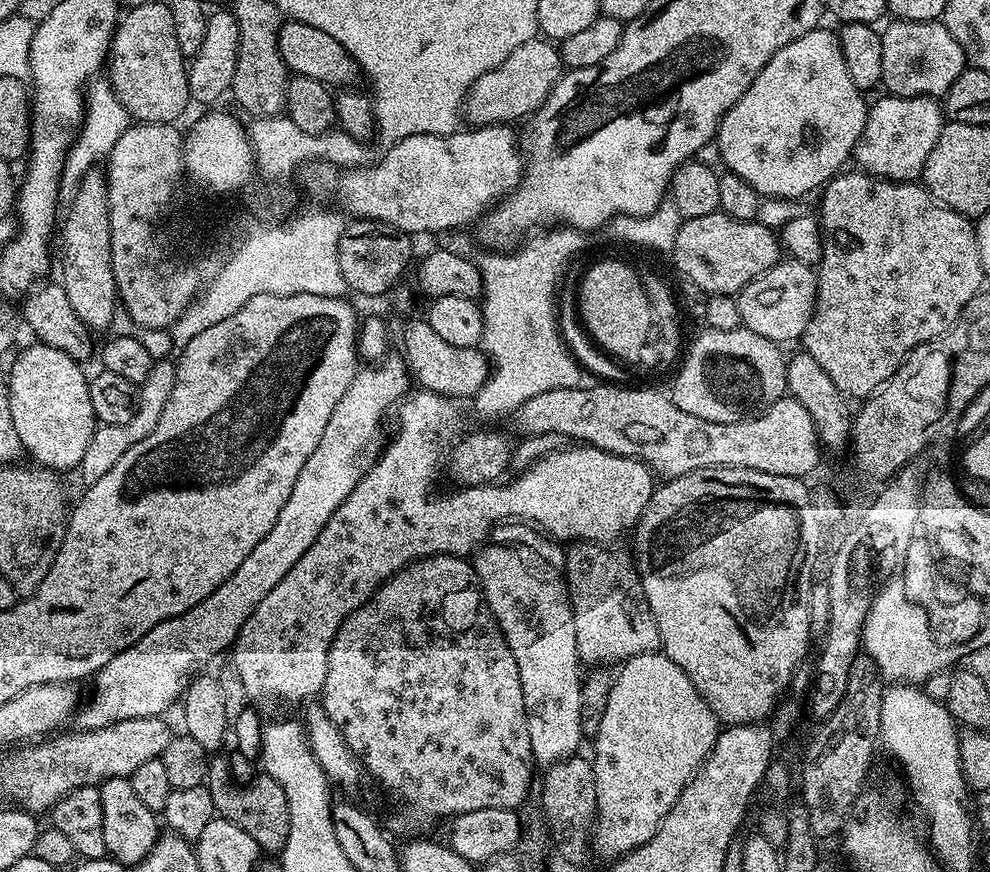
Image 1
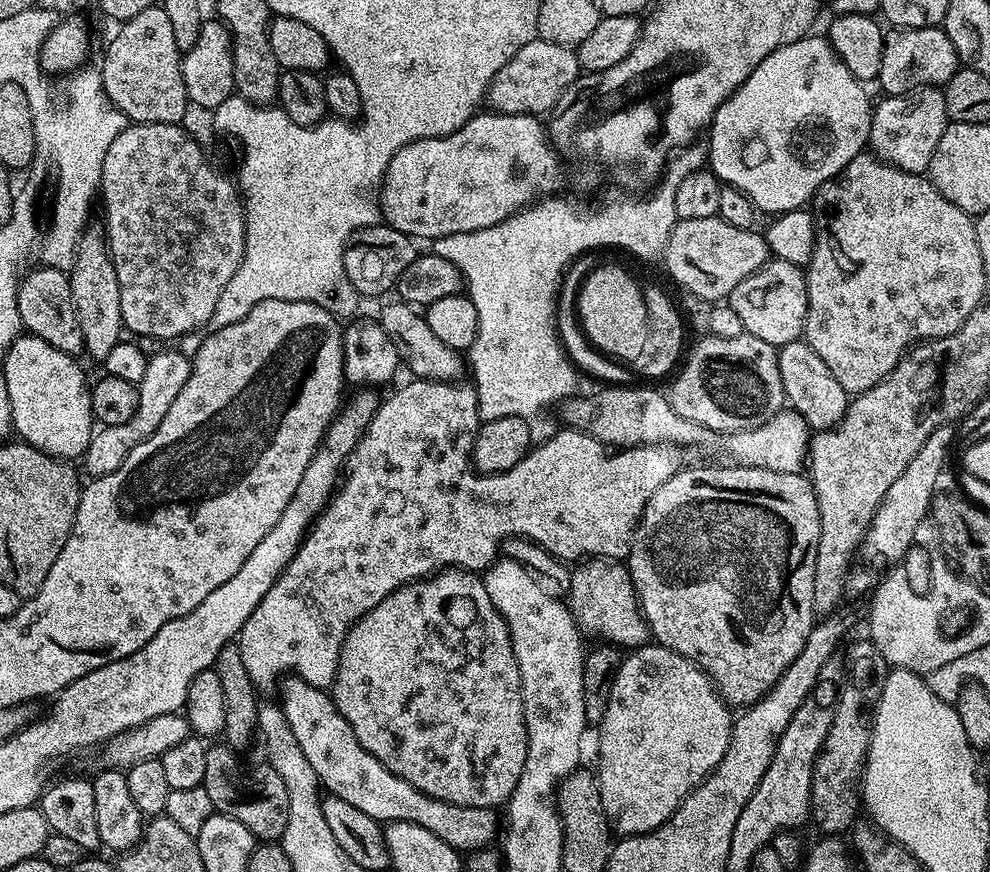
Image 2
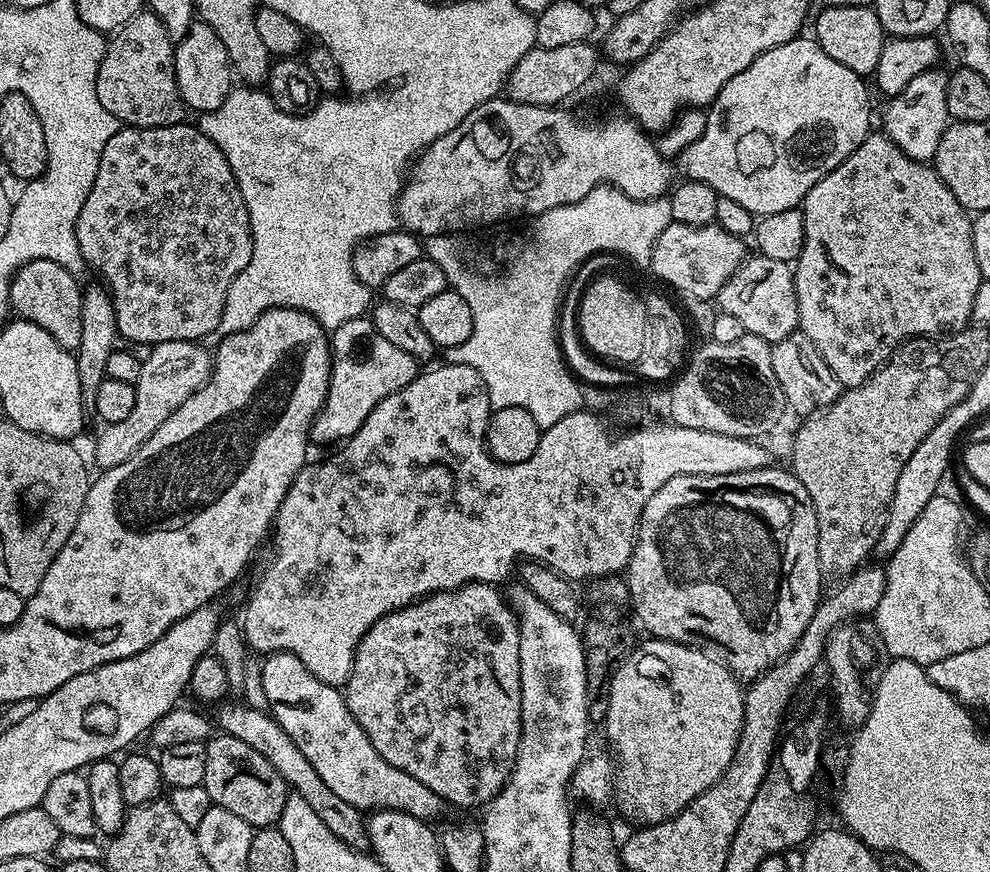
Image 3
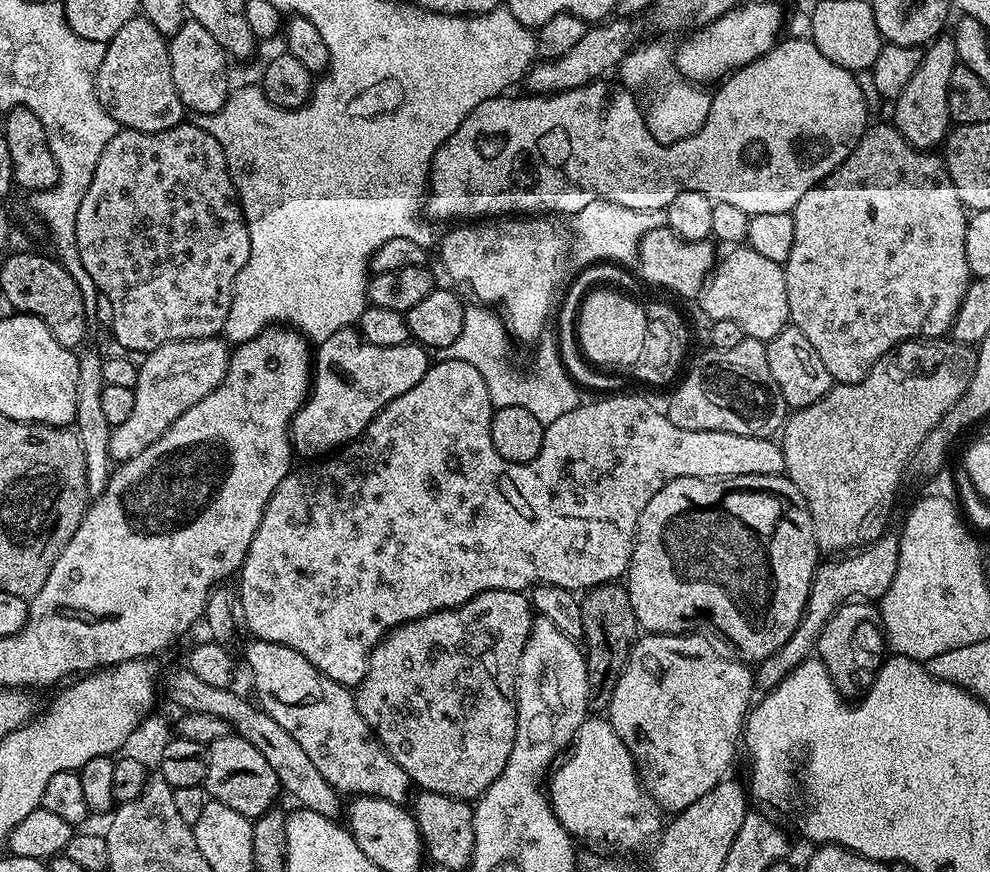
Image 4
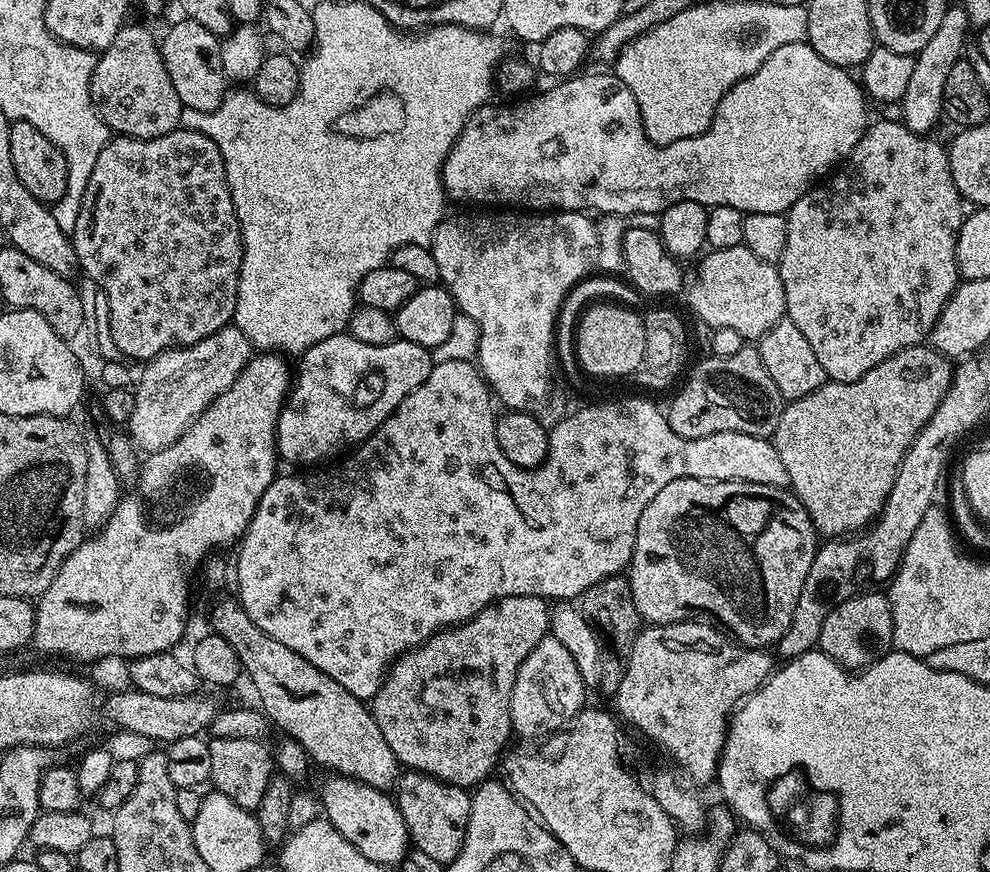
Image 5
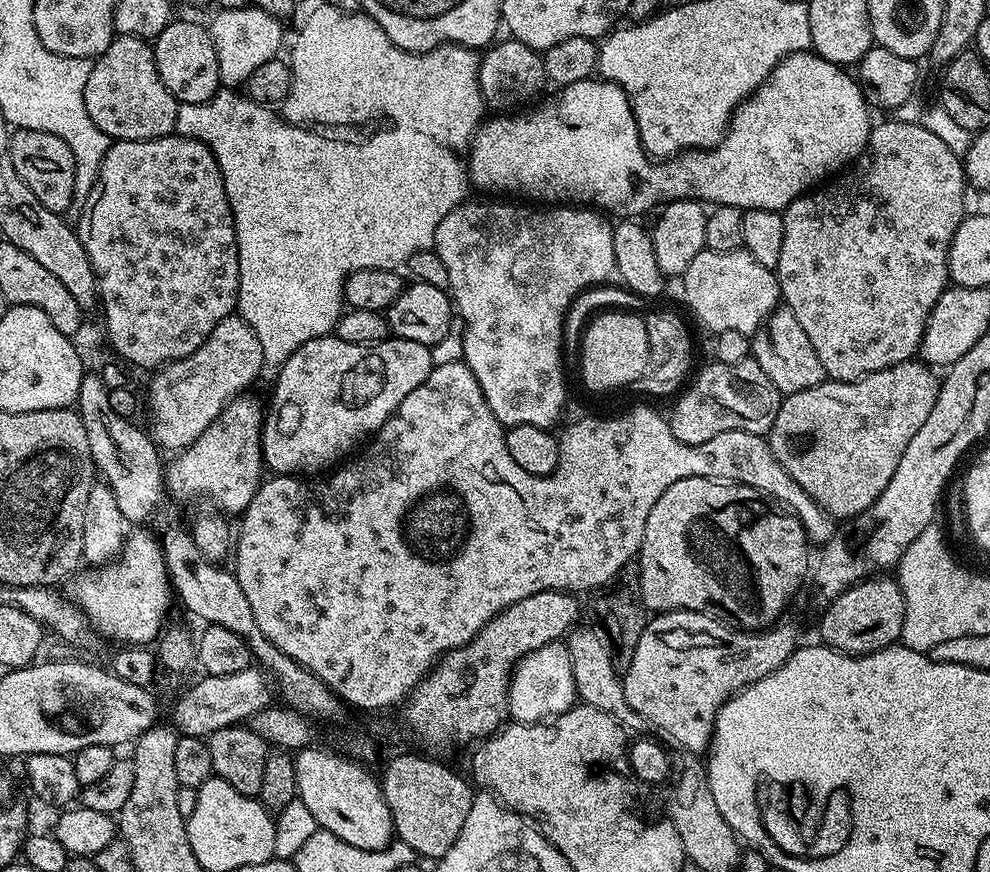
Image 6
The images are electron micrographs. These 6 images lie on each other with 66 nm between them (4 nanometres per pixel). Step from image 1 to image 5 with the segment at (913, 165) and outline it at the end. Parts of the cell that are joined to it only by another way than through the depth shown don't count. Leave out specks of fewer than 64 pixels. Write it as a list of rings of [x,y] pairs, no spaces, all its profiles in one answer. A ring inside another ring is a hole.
[[[949,6],[946,14],[942,14],[942,22],[938,30],[930,37],[930,42],[922,46],[922,50],[914,57],[914,74],[910,74],[910,83],[906,86],[904,99],[899,101],[902,123],[915,132],[931,133],[932,127],[944,116],[944,91],[946,78],[954,62],[958,62],[965,55],[964,43],[968,40],[970,21],[968,11],[959,6]]]

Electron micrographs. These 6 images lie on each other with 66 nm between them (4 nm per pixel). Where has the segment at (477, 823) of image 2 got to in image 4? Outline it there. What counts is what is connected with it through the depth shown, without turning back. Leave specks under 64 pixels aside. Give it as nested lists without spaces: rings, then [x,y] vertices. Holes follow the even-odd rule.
[[[255,638],[249,641],[244,660],[252,667],[252,684],[256,687],[259,707],[298,741],[322,778],[337,792],[349,792],[352,798],[373,796],[407,805],[414,792],[412,780],[390,758],[366,718],[362,718],[353,689],[334,682],[334,678],[326,678],[298,650],[290,650],[290,646]]]

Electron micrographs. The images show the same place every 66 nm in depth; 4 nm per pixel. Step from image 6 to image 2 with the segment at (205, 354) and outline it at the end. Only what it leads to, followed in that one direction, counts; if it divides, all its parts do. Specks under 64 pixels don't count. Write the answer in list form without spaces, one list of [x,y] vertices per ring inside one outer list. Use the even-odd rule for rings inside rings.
[[[153,351],[148,357],[146,375],[138,385],[138,410],[134,410],[134,418],[130,418],[130,422],[122,422],[122,426],[103,426],[93,431],[82,457],[85,468],[83,471],[88,471],[87,475],[95,478],[118,470],[118,466],[126,462],[126,454],[130,454],[130,450],[134,450],[138,442],[150,438],[150,434],[158,430],[158,422],[166,418],[166,410],[170,410],[182,386],[186,386],[186,378],[190,378],[191,369],[192,362],[187,355],[184,357],[180,352]]]

